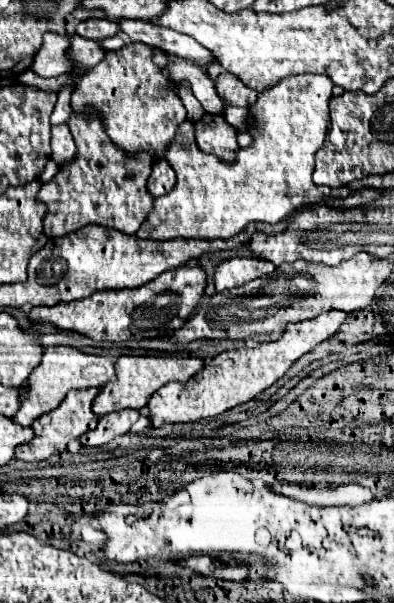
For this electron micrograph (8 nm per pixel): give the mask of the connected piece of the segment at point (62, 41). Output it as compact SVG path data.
M44 34L42 46L34 56L30 70L42 78L56 78L62 74L70 74L74 70L74 60L68 56L70 36L64 34Z

